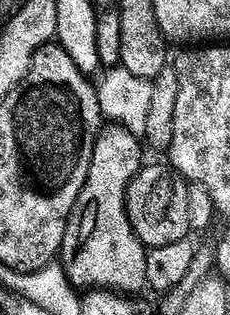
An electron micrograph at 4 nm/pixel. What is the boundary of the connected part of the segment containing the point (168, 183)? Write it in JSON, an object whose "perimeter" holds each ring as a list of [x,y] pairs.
{"perimeter":[[[141,168],[128,185],[128,221],[136,232],[139,244],[148,247],[153,243],[171,243],[190,228],[193,196],[188,195],[189,182],[177,175],[171,168]]]}

